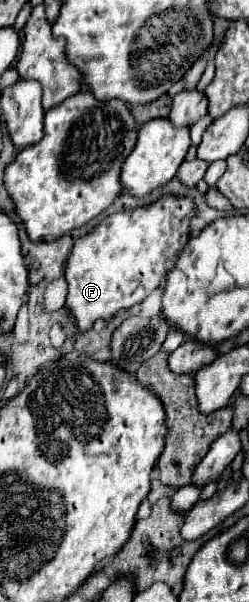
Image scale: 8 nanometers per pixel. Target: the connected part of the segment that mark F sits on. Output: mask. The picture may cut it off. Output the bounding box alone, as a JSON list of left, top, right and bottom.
[64,196,194,332]

